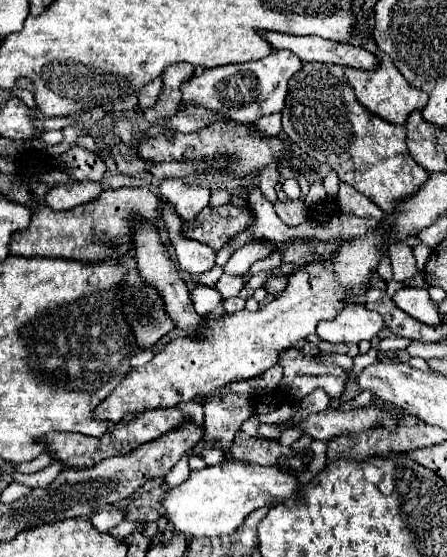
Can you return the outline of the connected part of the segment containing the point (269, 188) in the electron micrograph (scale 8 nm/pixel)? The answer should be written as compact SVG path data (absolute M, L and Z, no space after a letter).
M268 167L268 169L262 173L262 195L268 197L272 203L278 199L278 197L276 197L276 191L274 191L274 185L276 185L278 175L276 175L274 169L276 169L276 167Z

